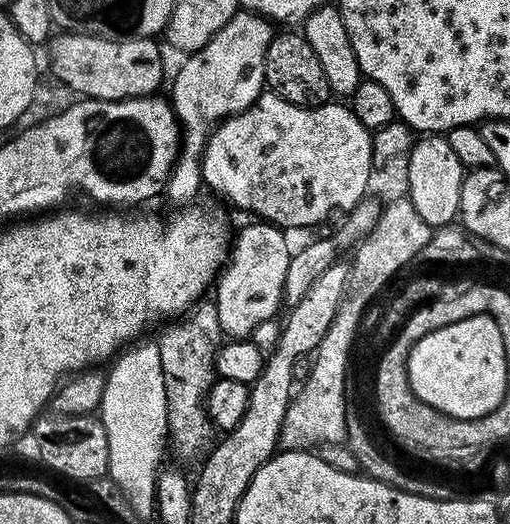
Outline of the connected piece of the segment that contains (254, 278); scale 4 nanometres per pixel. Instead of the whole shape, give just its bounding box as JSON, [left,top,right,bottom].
[213,224,293,339]

